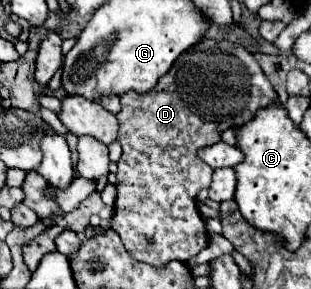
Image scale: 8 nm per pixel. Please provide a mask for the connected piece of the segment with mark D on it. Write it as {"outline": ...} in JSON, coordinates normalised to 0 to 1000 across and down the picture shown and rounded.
{"outline":[[[653,128],[640,149],[582,183],[537,260],[511,273],[486,329],[395,329],[389,391],[376,398],[395,536],[376,564],[376,696],[370,744],[357,751],[350,779],[383,806],[428,896],[524,924],[550,896],[595,910],[666,855],[672,813],[627,689],[646,654],[678,640],[685,585],[633,543],[633,522],[659,502],[698,495],[723,446],[801,426],[833,377],[852,377],[891,349],[897,336],[878,294],[839,246],[820,197],[775,149],[730,135],[698,142],[672,128]]]}

